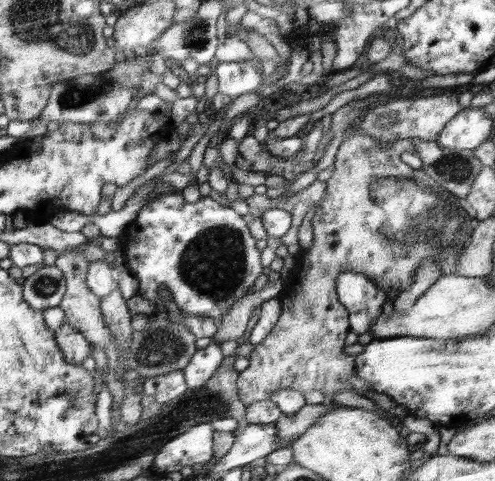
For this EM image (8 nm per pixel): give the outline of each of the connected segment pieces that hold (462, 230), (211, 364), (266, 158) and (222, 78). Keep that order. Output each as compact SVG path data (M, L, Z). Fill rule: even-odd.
M353 134L348 138L344 138L344 140L340 143L338 152L336 153L336 161L334 166L331 167L334 169L334 173L328 180L326 180L327 187L325 196L323 196L321 206L315 211L315 215L311 220L312 230L314 231L314 242L312 242L312 246L310 246L308 250L302 250L299 257L295 258L295 263L293 265L294 269L291 272L289 279L284 283L285 289L280 293L279 297L283 304L278 323L272 329L272 332L270 332L270 334L260 344L254 345L244 343L239 344L235 349L235 356L247 358L250 365L248 368L239 370L237 382L237 390L240 400L246 406L258 401L268 400L271 398L273 393L280 391L280 389L292 389L302 393L317 390L324 394L325 400L332 399L334 394L346 390L361 394L373 400L379 408L386 411L396 406L396 403L389 396L371 391L370 384L368 384L368 382L364 382L364 380L360 380L360 378L356 376L355 356L344 352L344 348L347 346L344 343L344 339L351 328L350 310L348 310L346 306L339 301L338 289L336 288L336 279L338 279L338 277L340 277L340 275L342 275L344 272L364 274L366 277L368 277L368 279L370 279L370 281L372 281L372 283L378 285L378 287L382 289L382 292L390 292L388 293L388 296L391 296L392 299L394 299L398 297L400 291L408 289L408 287L414 283L416 269L420 268L420 263L422 263L422 261L432 261L432 263L438 263L440 268L443 270L443 274L447 274L447 269L450 268L451 262L454 260L455 256L458 254L458 252L462 251L464 247L466 247L468 238L470 238L472 230L474 227L476 227L477 223L473 222L476 216L473 217L474 213L471 213L471 210L466 205L466 202L458 198L456 195L442 189L438 182L436 182L431 176L428 176L427 172L424 172L422 169L414 169L401 159L401 154L403 154L403 152L414 151L416 153L415 146L410 142L410 140L401 139L393 140L392 142L385 142L392 143L392 147L388 147L388 149L384 149L384 151L381 151L377 147L382 142L383 140L374 141L374 139L369 137L367 134Z
M211 342L205 348L198 349L192 356L191 362L182 371L186 374L188 389L204 387L220 369L223 358L224 354L217 343Z
M322 124L312 128L307 136L303 152L297 153L292 159L282 159L272 155L252 134L243 138L237 146L239 153L246 160L247 167L252 171L264 172L266 175L277 174L288 180L298 174L312 171L309 169L310 162L314 158L320 139L323 137Z
M250 61L219 62L212 71L213 77L217 76L219 92L233 99L246 92L255 92L263 82Z

